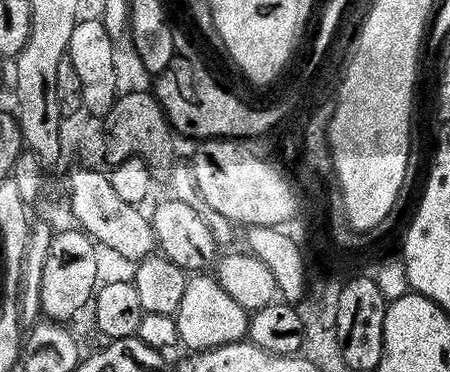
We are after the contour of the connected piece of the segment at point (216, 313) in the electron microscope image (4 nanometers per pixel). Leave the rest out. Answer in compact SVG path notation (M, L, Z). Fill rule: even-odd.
M198 274L189 279L182 304L174 319L179 332L179 343L182 346L184 344L191 353L199 354L222 348L224 345L241 343L248 335L250 316L238 302L221 289L217 279Z

